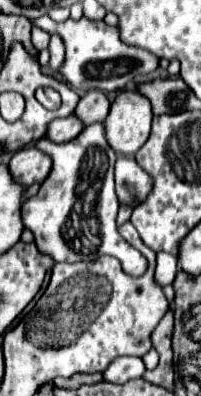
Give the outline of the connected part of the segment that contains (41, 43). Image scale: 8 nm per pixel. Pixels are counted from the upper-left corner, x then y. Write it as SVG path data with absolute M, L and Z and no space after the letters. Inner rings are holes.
M33 25L31 31L31 40L35 48L38 51L41 51L42 49L46 49L48 47L50 41L50 34Z

